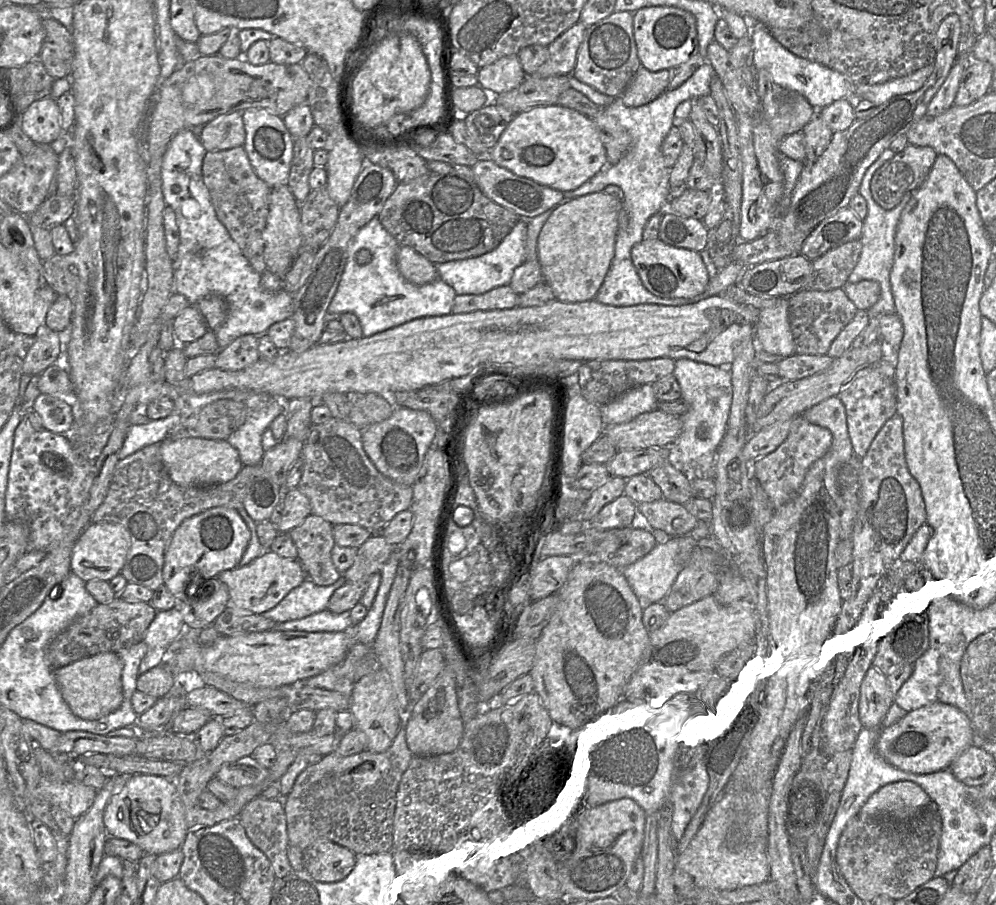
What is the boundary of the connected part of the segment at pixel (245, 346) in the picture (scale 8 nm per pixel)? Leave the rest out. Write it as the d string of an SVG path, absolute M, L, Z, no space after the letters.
M246 334L238 337L216 355L215 368L239 371L260 359L258 336Z

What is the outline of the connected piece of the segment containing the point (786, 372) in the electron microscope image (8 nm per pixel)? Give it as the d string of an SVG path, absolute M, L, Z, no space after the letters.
M794 353L777 362L782 381L799 380L822 372L831 366L833 358L824 355Z

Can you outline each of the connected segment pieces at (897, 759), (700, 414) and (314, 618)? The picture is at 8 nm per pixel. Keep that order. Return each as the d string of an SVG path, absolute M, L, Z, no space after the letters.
M933 703L908 712L896 723L881 727L876 739L878 754L893 766L915 773L932 773L949 766L974 743L971 718L959 708Z
M680 358L675 361L673 375L681 388L681 399L688 404L688 411L680 416L681 433L669 446L670 462L675 462L690 479L714 479L716 452L726 432L733 399L731 372L728 368Z
M324 610L299 620L277 623L274 631L340 632L354 624L350 611L339 614Z

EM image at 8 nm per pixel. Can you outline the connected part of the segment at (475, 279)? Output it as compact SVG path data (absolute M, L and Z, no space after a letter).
M520 219L502 242L486 254L435 264L439 278L451 286L456 295L484 294L496 287L508 285L514 270L526 261L527 226L527 220Z

